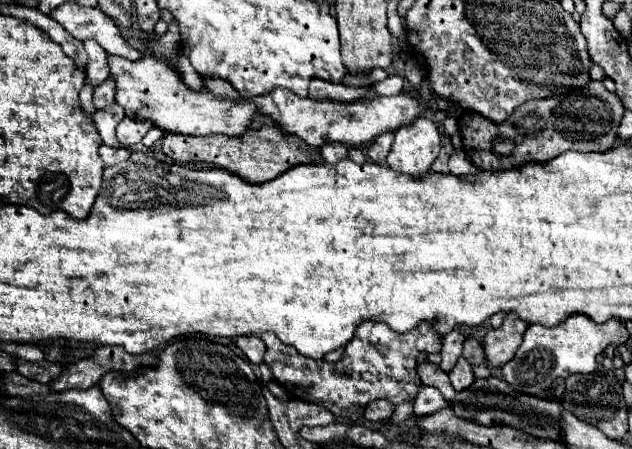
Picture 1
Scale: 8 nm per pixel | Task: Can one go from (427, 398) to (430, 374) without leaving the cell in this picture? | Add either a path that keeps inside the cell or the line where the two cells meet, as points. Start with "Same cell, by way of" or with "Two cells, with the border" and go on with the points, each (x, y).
Two cells, with the border (422, 385), (432, 386), (433, 388), (438, 389), (438, 391), (440, 391), (440, 393), (444, 396), (444, 399), (446, 399), (446, 401), (449, 402)

